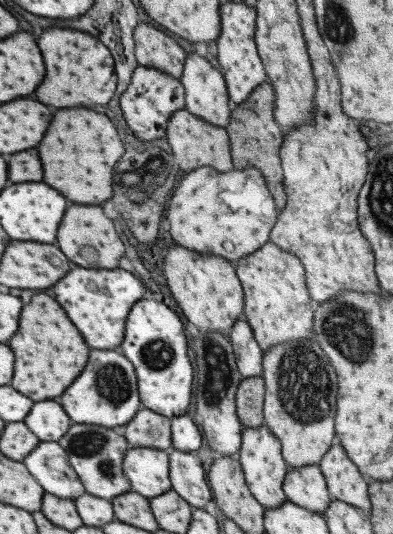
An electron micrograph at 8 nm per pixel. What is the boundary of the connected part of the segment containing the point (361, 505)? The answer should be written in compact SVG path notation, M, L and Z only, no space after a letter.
M337 441L321 456L318 466L331 499L369 513L368 481L347 458L345 450Z

